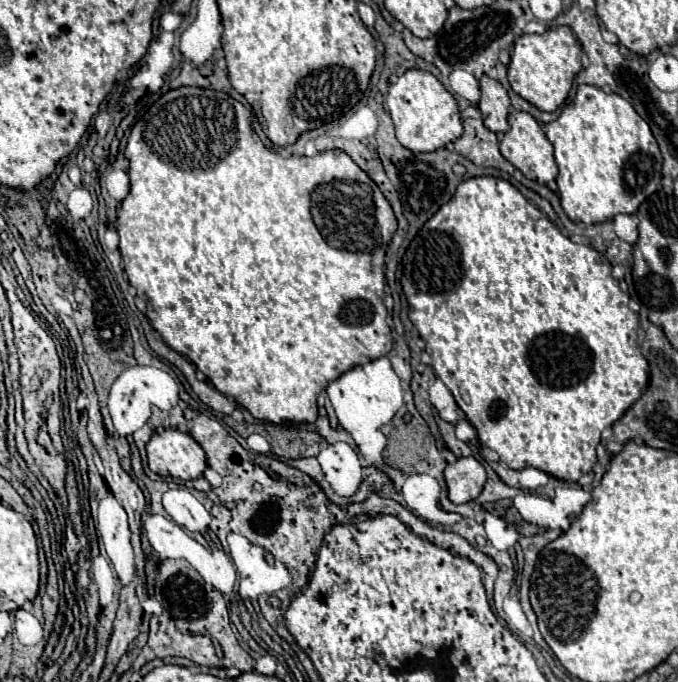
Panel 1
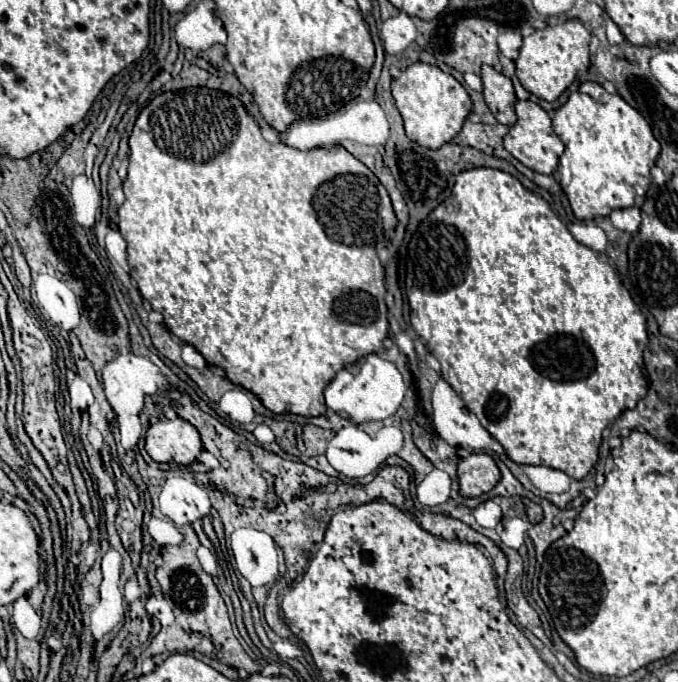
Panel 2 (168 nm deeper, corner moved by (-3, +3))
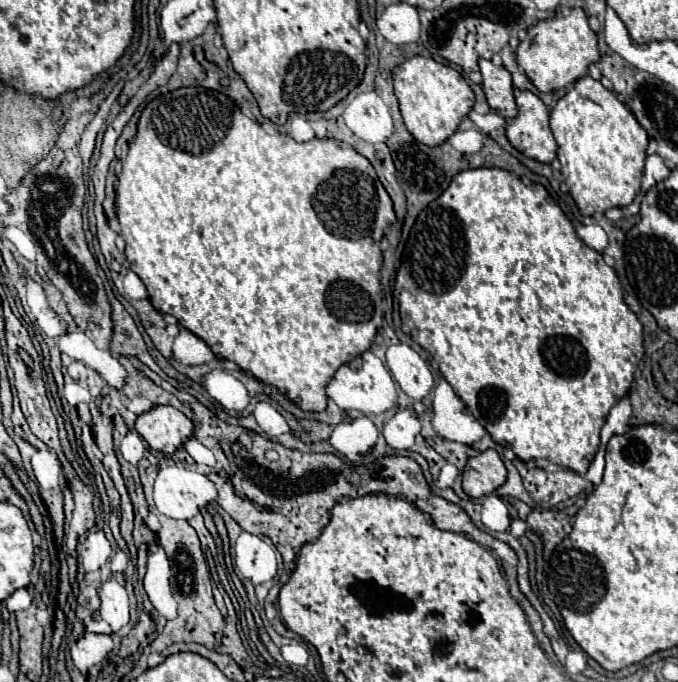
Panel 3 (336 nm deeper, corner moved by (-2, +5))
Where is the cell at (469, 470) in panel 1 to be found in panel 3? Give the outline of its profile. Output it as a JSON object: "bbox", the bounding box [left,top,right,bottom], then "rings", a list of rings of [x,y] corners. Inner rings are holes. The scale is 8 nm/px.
{"bbox":[462,449,506,497],"rings":[[[486,449],[468,459],[462,473],[462,489],[470,497],[484,497],[506,481],[506,467],[494,449]]]}

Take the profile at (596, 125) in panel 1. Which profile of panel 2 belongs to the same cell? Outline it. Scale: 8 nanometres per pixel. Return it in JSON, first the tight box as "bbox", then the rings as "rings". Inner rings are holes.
{"bbox":[553,83,659,221],"rings":[[[581,83],[581,87],[569,95],[567,103],[561,105],[555,115],[553,115],[553,131],[561,137],[561,141],[565,143],[565,151],[563,155],[559,157],[559,173],[561,173],[561,187],[571,203],[571,209],[575,213],[577,219],[581,221],[587,221],[587,219],[595,219],[595,217],[605,217],[607,213],[611,213],[611,209],[623,209],[623,207],[633,207],[635,205],[635,197],[637,195],[645,195],[649,185],[651,185],[651,165],[655,161],[655,157],[659,155],[659,141],[655,141],[653,133],[651,133],[651,127],[647,125],[647,121],[643,121],[643,117],[639,117],[639,111],[635,111],[631,105],[627,105],[627,101],[623,101],[623,97],[619,97],[617,93],[615,95],[609,95],[599,83]]]}

